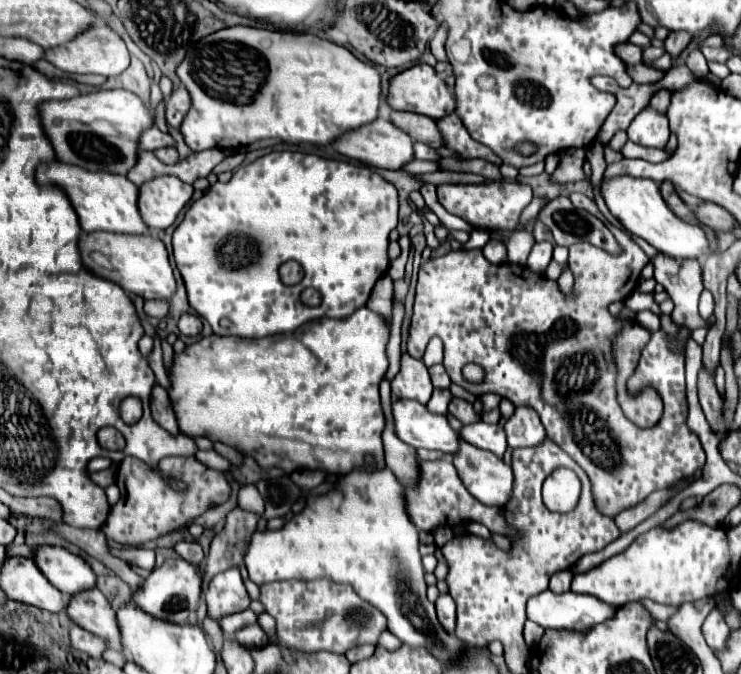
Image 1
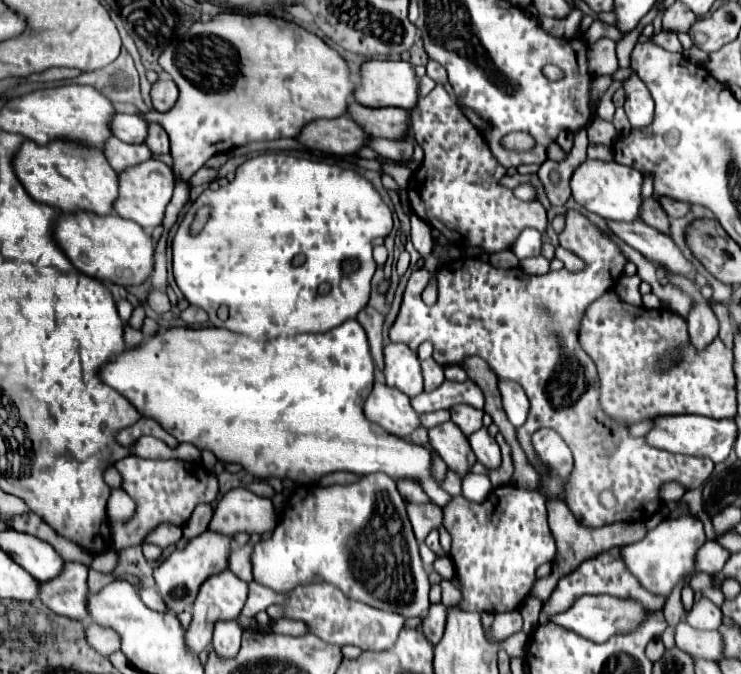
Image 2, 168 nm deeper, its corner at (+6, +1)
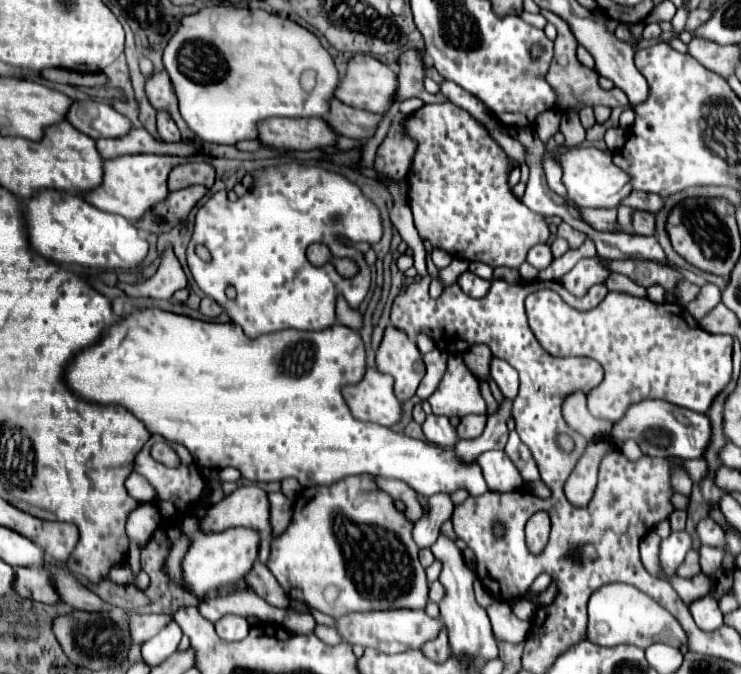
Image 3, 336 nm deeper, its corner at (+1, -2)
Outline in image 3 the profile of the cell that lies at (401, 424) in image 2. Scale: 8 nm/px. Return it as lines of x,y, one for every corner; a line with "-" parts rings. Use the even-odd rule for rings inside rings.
368,367
364,379
358,385
344,387
342,395
354,419
390,427
402,417
402,405
398,403
392,385
392,375

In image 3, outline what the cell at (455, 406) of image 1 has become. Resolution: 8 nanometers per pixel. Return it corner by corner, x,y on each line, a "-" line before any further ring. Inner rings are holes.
466,415
460,419
458,425
458,437
460,439
474,439
484,433
486,427
486,415

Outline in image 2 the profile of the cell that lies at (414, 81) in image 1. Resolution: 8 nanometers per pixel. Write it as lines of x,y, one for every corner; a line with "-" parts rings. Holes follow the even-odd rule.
371,60
361,66
361,84
355,90
355,100
369,108
381,108
381,106
395,106
413,110
419,102
419,80
415,76
415,70
409,62
391,62
391,60

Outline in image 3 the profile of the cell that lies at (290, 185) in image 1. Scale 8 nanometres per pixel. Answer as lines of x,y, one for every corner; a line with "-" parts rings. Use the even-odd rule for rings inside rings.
280,165
270,169
256,171
256,185
238,201
230,201
226,191
214,193
206,205
202,205
196,213
196,223
192,231
192,239
188,245
188,265
198,283
198,287
212,299
216,299
224,311
230,315
234,323
238,323
248,337
258,337
262,333
274,333
282,329
308,329
320,331
336,323
336,299
342,295
350,307
358,307
368,293
370,287
370,269
360,251
344,245
342,239
348,241
368,241
378,243
382,237
382,221
378,209
362,195
362,191
332,171
322,167
304,167
304,165
-
312,243
324,243
330,247
334,257
352,257
358,255
358,273
352,279
342,277
332,263
324,267
314,267
306,259
306,249
-
204,245
212,261
204,263
196,255
196,247
-
232,283
236,287
236,297
226,297
226,285

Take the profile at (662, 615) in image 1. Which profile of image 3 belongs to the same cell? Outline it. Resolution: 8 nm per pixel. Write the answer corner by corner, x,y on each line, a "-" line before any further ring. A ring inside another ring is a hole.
700,573
696,577
690,577
690,579
676,577
676,579
668,579
668,581
686,605
690,605
694,599
704,597
710,591
710,577
704,575
704,573

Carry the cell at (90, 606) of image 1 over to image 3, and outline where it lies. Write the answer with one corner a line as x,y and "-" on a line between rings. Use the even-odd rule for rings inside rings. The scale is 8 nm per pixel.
20,567
16,569
16,587
12,587
16,595
42,601
48,605
60,603
58,593
50,583
50,573
40,567

